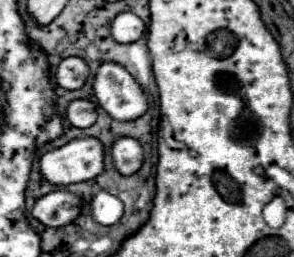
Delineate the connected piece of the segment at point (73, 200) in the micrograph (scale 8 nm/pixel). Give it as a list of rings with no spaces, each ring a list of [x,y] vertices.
[[[57,189],[37,199],[31,215],[45,227],[63,227],[71,223],[79,215],[79,211],[81,211],[81,201],[73,193]]]

